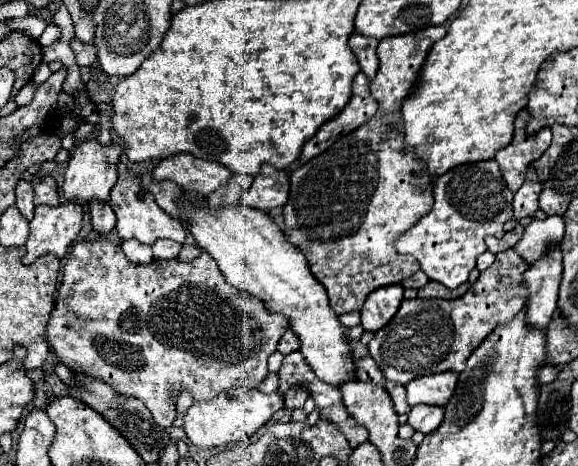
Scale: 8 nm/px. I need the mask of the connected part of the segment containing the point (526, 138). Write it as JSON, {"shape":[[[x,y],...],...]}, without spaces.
{"shape":[[[521,109],[515,117],[513,141],[495,155],[495,161],[499,163],[501,173],[505,177],[505,183],[513,193],[523,185],[527,167],[535,159],[539,159],[551,143],[551,129],[549,127],[541,127],[537,133],[529,135],[525,131],[527,121],[529,121],[527,109]]]}

